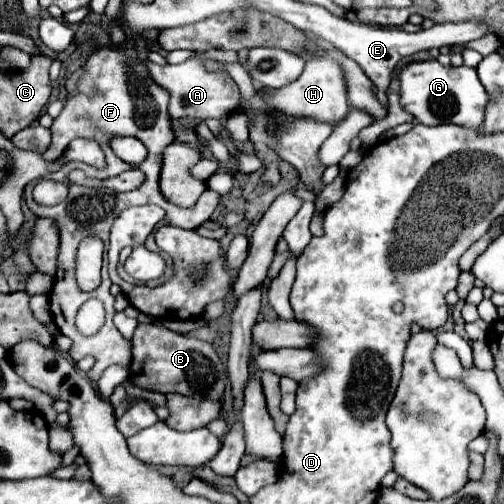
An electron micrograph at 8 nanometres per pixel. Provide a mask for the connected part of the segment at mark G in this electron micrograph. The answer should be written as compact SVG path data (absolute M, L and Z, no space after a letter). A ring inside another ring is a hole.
M413 61L399 71L401 83L401 105L409 111L421 125L441 125L453 123L469 129L477 129L483 123L483 113L487 105L487 93L483 91L477 71L471 67L441 65L439 61Z

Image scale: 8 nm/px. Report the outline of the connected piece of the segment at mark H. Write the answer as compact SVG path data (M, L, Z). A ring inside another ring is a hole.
M311 55L307 57L301 77L283 89L271 91L267 105L283 115L313 115L313 119L337 123L339 119L345 119L347 113L351 111L343 67L331 57L321 59L317 55Z

